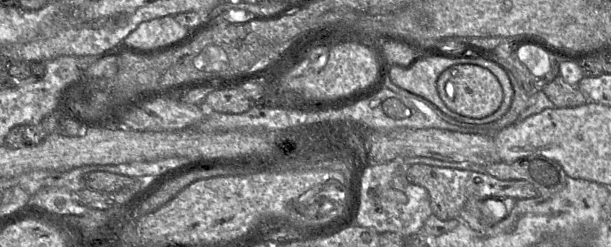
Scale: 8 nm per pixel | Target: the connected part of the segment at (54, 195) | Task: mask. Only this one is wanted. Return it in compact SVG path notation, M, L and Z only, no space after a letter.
M58 187L42 188L30 196L29 203L68 217L79 217L87 209L93 209L79 202L78 193L73 193L68 188Z

